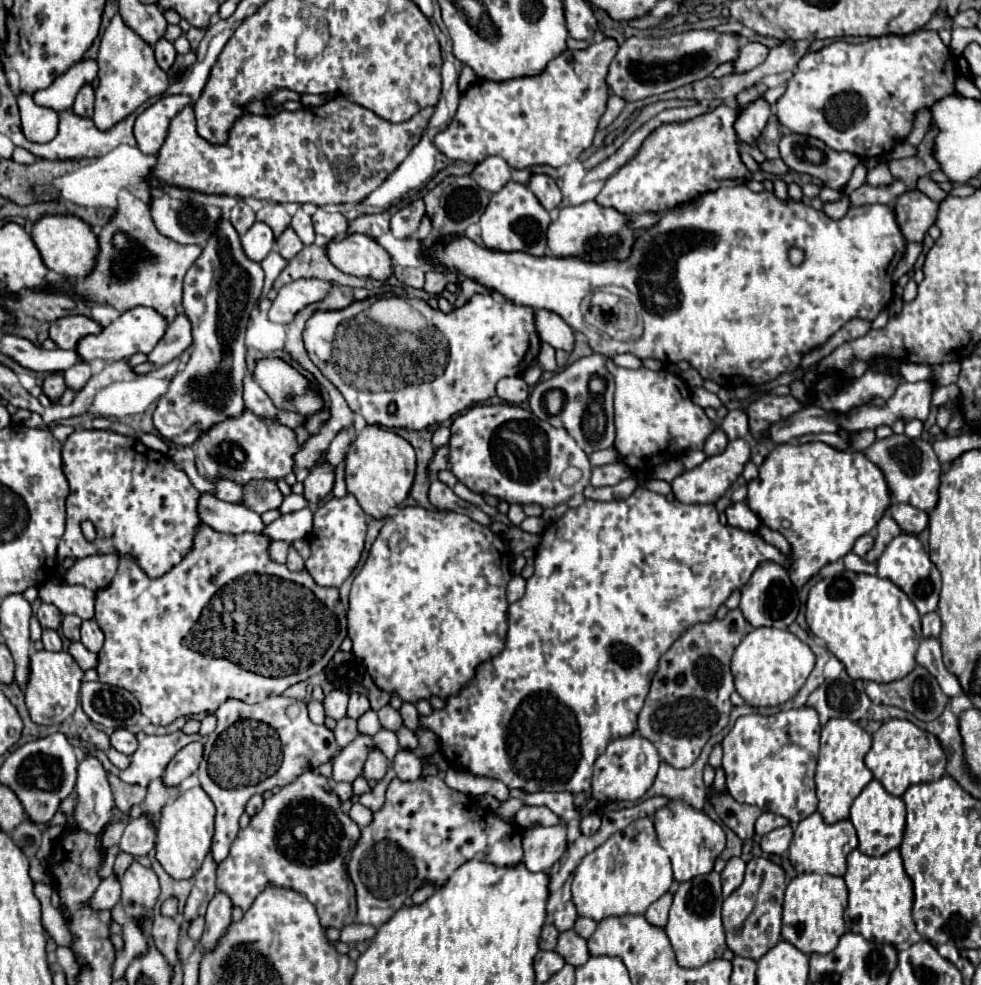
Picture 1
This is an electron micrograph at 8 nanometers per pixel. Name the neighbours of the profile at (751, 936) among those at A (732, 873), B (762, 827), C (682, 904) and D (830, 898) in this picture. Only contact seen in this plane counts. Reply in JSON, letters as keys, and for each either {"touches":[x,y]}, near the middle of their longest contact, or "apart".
{"A":{"touches":[740,883]},"B":"apart","C":{"touches":[722,924]},"D":{"touches":[782,909]}}

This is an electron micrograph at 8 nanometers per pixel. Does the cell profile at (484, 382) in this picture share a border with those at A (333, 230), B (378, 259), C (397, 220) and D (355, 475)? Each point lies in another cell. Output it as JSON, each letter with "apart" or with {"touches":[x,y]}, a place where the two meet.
{"A":"apart","B":"apart","C":"apart","D":{"touches":[382,426]}}

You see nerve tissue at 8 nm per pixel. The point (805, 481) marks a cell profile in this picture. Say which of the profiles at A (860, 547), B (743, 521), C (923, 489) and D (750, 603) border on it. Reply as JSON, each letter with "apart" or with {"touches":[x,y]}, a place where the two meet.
{"A":{"touches":[858,538]},"B":{"touches":[753,512]},"C":{"touches":[882,474]},"D":{"touches":[791,580]}}

